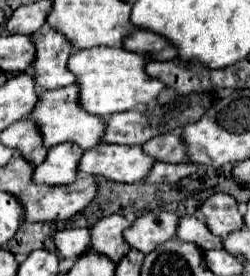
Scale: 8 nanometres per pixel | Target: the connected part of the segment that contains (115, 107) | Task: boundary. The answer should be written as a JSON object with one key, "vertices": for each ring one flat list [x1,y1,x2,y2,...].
{"vertices":[[95,46,73,52,69,58,69,70,77,74,83,110,93,112,95,116,101,118,109,118,111,114,133,110,135,104,155,102,167,86,145,72,147,62,151,62,151,58,145,58,143,54,109,46]]}

